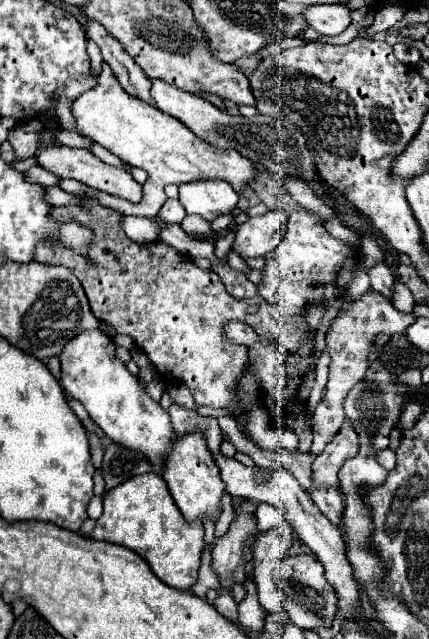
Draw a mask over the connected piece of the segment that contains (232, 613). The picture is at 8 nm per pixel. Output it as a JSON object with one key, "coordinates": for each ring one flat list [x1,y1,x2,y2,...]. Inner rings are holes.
{"coordinates":[[224,590,224,592,218,594,218,598,216,598,216,610,218,610,222,616,226,616,226,618,232,620,232,622,236,622,236,618,238,618,236,608,238,608,238,604,236,604,236,600,232,598,232,594,230,594,228,590]]}

